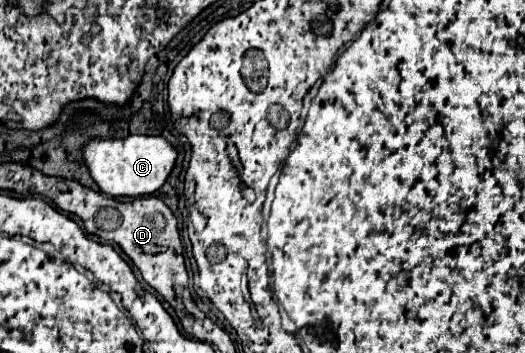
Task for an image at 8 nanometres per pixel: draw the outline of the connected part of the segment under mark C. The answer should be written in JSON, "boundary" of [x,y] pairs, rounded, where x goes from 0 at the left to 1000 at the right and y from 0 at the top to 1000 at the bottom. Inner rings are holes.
{"boundary":[[[248,382],[232,399],[171,399],[160,411],[160,450],[175,507],[210,558],[274,558],[301,541],[324,501],[339,428],[312,388]]]}

